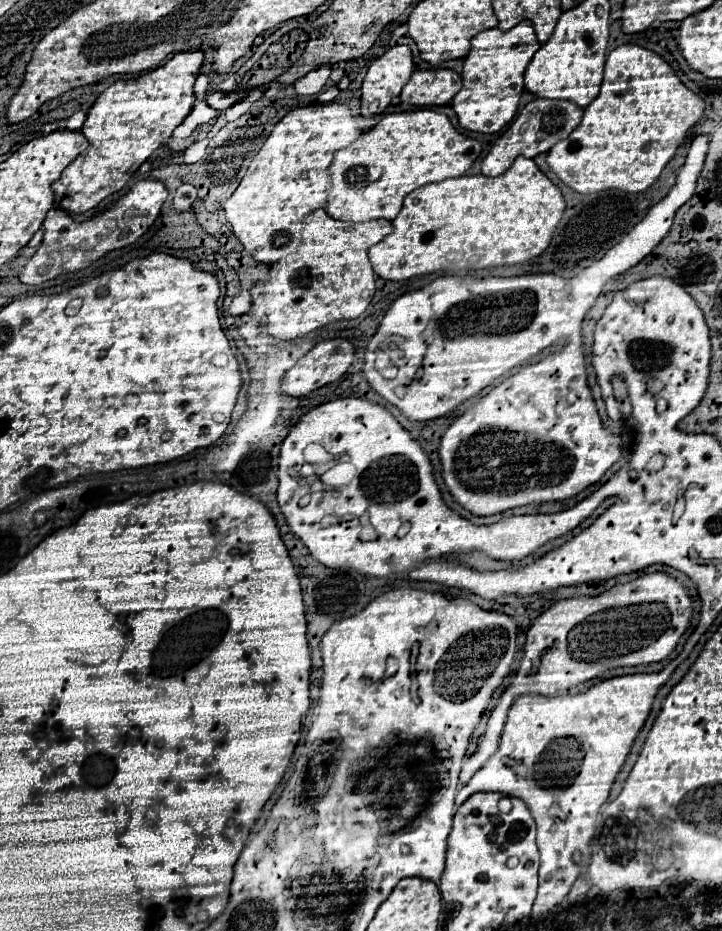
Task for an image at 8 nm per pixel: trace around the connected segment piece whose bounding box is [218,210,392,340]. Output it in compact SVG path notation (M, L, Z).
M314 210L302 222L300 248L276 264L258 264L232 236L218 254L236 270L242 288L268 286L268 334L280 340L296 340L308 332L338 320L358 318L374 298L376 274L368 260L368 248L392 232L388 220L338 222L324 210Z

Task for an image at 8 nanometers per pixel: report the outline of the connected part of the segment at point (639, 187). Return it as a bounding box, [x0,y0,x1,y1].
[546,44,704,194]

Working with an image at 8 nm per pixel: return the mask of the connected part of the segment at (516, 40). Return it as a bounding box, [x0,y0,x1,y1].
[452,20,540,134]

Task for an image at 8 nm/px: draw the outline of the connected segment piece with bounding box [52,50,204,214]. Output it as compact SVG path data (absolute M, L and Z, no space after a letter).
M200 50L180 52L152 72L140 74L138 78L116 80L96 98L82 126L88 148L52 186L58 208L72 214L86 212L128 184L148 156L162 146L172 136L174 128L190 114L194 104L192 88L200 72L202 58L204 54Z

